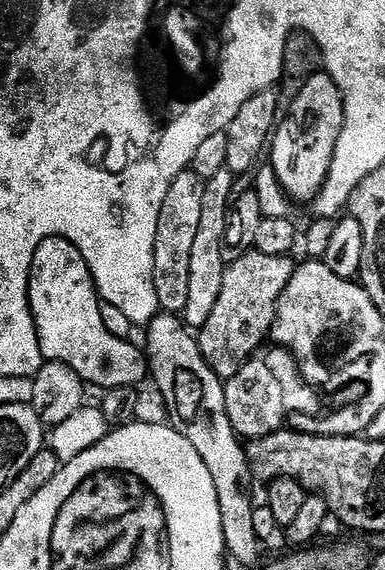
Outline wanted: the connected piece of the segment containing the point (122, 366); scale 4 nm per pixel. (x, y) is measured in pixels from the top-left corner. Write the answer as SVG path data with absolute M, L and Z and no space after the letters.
M61 236L47 238L35 250L35 258L29 275L29 309L33 312L33 321L37 327L37 337L42 357L54 364L66 364L79 374L86 385L93 384L100 390L111 388L132 388L140 385L140 380L150 375L149 361L128 339L116 337L103 324L100 313L102 299L97 295L97 284L89 269L89 263L70 240Z

